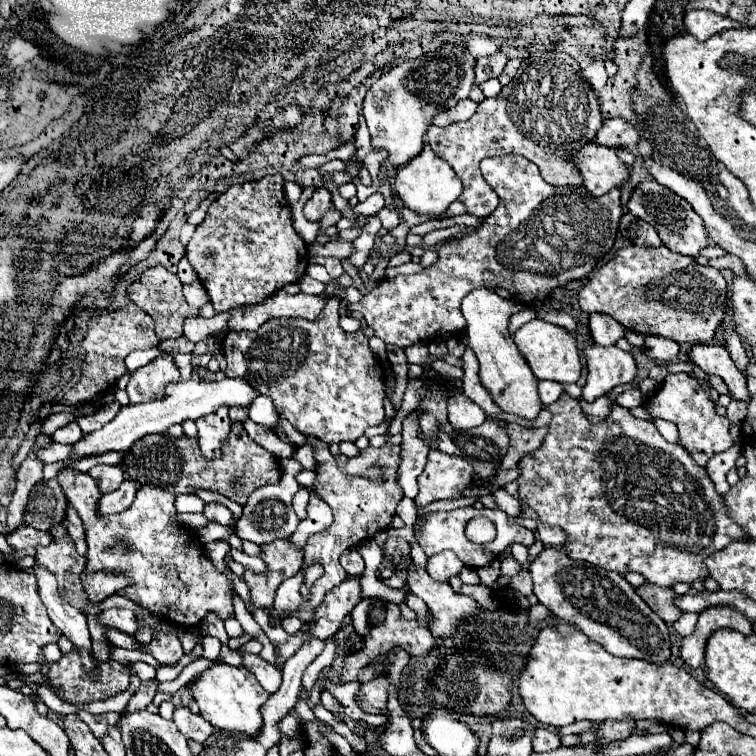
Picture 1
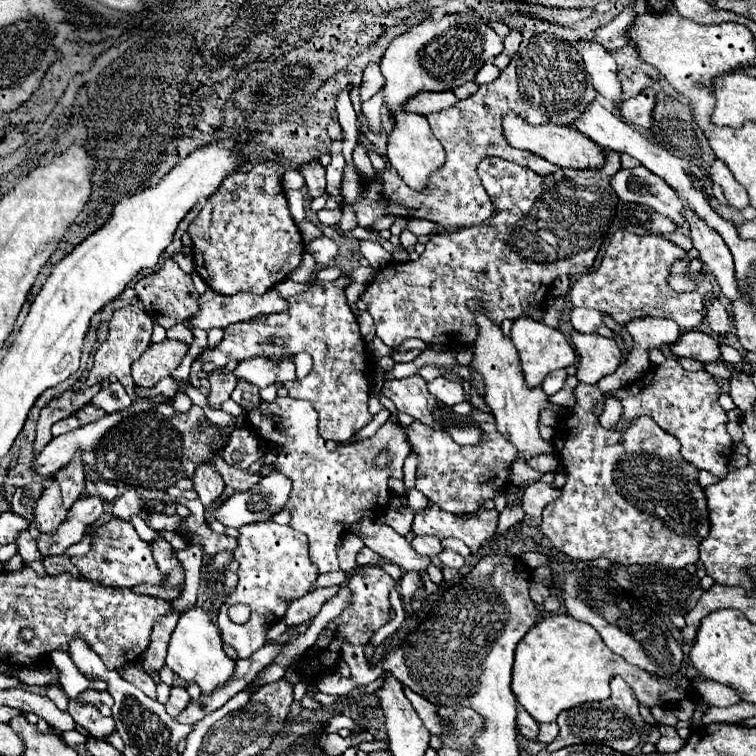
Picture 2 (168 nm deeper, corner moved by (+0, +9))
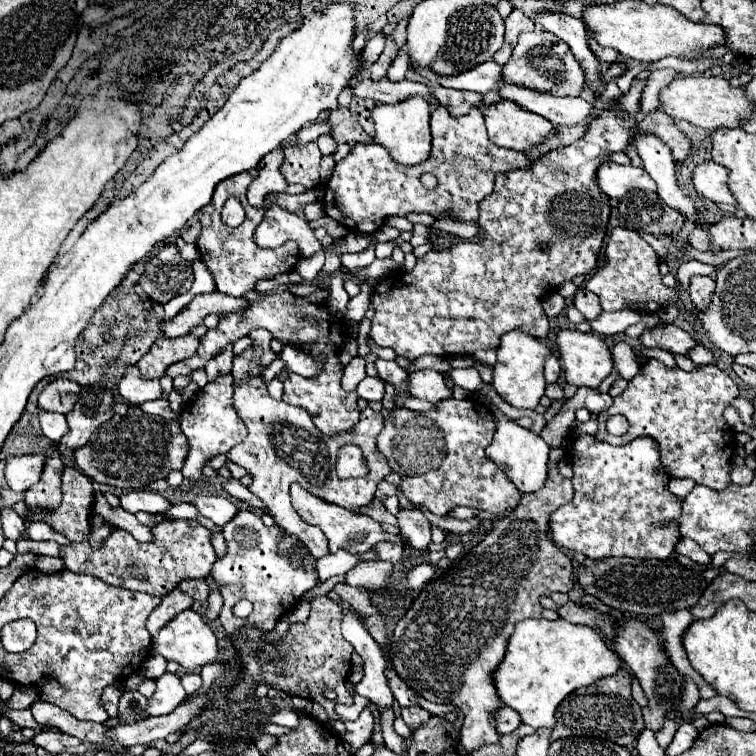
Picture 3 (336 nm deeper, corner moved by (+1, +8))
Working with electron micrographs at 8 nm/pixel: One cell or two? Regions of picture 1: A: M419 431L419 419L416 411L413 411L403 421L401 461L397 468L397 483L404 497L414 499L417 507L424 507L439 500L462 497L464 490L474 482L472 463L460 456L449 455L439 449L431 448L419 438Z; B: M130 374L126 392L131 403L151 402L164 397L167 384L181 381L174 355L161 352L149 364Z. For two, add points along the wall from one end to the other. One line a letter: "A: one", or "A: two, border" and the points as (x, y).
A: two, border (431, 448), (427, 452), (424, 467), (416, 478), (418, 490), (414, 499)
B: one

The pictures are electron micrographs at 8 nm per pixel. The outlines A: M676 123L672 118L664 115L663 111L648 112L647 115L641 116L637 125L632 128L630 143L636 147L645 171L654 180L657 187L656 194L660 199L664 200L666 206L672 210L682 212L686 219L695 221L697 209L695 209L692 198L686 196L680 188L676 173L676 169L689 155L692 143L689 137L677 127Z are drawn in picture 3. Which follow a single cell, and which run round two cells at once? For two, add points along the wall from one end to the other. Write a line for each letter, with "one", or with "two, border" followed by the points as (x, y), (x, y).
A: two, border (637, 125), (636, 127), (639, 132), (656, 135), (668, 147), (672, 162), (676, 168)

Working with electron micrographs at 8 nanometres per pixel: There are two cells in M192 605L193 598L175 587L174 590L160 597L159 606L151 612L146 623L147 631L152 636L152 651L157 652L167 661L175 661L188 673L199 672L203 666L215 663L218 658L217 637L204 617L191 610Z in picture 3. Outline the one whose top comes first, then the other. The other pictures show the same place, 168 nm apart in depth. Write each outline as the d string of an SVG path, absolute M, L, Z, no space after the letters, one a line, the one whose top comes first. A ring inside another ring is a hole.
M175 587L174 590L160 597L159 606L155 607L155 610L151 612L147 620L147 631L154 637L162 625L167 624L167 621L173 620L180 612L191 609L192 605L193 598Z
M188 609L177 614L173 620L167 621L167 624L162 625L159 632L152 637L152 651L157 652L167 661L175 661L188 673L199 672L206 664L216 662L216 658L218 658L217 637L204 617Z

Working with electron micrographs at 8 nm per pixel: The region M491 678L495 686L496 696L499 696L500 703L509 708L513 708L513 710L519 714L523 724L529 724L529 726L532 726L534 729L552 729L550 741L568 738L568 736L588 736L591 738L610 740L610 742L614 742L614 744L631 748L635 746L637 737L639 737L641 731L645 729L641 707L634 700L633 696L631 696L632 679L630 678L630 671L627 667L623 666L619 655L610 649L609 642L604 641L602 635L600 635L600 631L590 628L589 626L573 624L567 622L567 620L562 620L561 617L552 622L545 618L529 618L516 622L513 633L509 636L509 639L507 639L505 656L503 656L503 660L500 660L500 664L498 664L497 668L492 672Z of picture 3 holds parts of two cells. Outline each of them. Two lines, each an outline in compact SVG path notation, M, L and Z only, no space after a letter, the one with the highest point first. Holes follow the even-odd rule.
M529 618L516 622L513 633L507 639L507 648L503 660L492 672L492 683L496 696L502 705L513 708L520 716L523 724L529 724L534 729L555 727L555 711L571 692L577 688L593 684L611 675L615 675L623 663L619 655L610 649L609 642L604 641L598 629L562 620L550 621L545 618Z
M619 667L615 675L601 678L585 687L577 688L559 703L555 711L555 727L552 728L550 741L568 736L588 736L610 740L631 748L637 737L645 729L641 707L631 696L631 678L627 667Z

